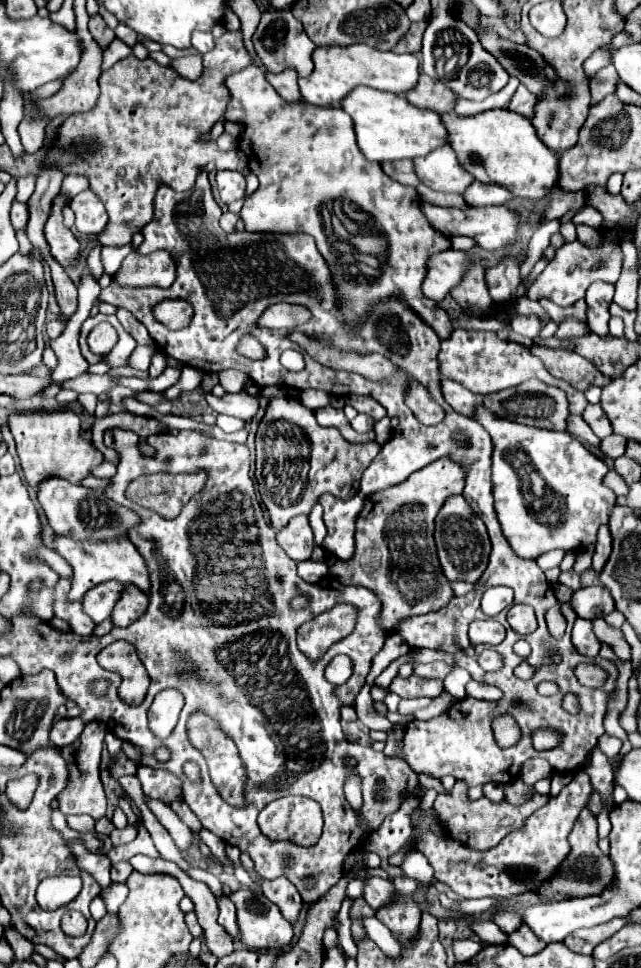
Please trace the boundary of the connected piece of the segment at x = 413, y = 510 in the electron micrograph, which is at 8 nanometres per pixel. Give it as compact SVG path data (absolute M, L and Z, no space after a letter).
M441 457L409 475L405 483L377 491L365 499L363 511L357 517L355 553L351 561L337 559L331 565L331 575L343 585L371 589L383 603L381 623L387 631L393 631L399 619L439 611L451 601L451 581L441 571L433 531L435 517L447 497L463 493L463 487L465 469L461 463Z

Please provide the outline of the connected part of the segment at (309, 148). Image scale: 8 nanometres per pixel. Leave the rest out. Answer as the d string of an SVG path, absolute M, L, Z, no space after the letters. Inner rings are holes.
M249 65L225 79L231 101L225 113L227 121L243 123L245 131L239 145L249 149L249 169L259 177L259 189L251 193L241 209L245 231L251 233L309 233L313 235L319 253L329 265L331 279L337 285L337 299L343 307L343 327L357 333L369 311L387 299L397 299L419 315L433 331L445 339L451 335L449 315L421 293L421 283L427 275L431 255L451 249L451 239L431 227L421 211L419 193L399 181L387 177L379 163L367 161L357 147L353 119L337 107L313 107L309 103L285 103L279 93L267 83L259 67ZM329 199L349 199L369 213L375 227L387 237L387 261L381 267L381 277L349 275L347 263L341 263L337 253L323 241L321 207Z

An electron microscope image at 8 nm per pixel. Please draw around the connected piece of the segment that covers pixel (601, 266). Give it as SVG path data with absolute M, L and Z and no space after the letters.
M603 239L603 247L597 251L589 251L589 247L581 245L579 241L573 243L565 243L563 247L557 249L555 259L545 267L543 275L539 275L539 279L533 283L531 287L531 299L551 299L557 305L573 305L577 299L585 297L585 291L591 283L595 281L607 281L607 283L615 283L619 279L621 273L621 265L623 265L623 255L621 255L621 247L611 241L611 239Z

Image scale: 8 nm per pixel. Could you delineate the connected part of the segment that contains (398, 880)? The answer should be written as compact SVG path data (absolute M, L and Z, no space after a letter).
M405 875L395 877L393 883L395 883L397 891L399 891L399 893L405 893L405 895L411 895L411 893L417 889L417 881L411 879L411 877L405 877Z

